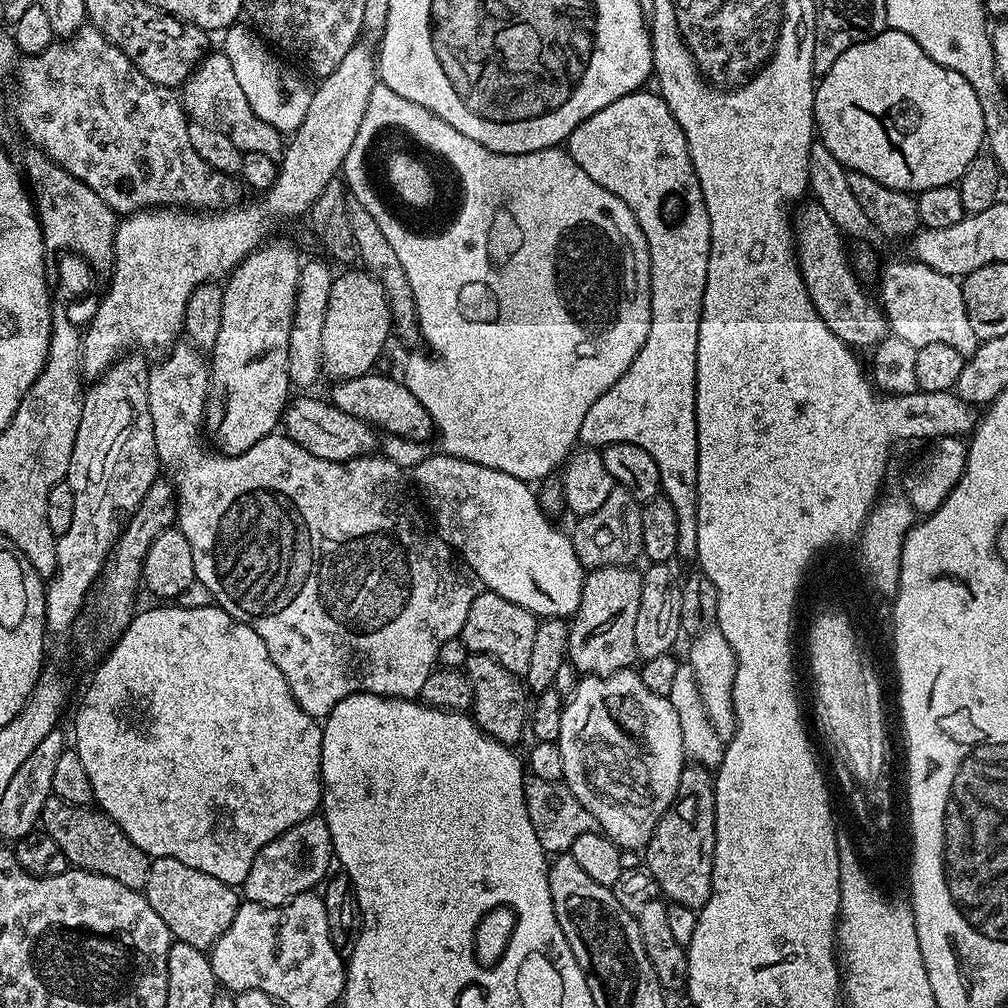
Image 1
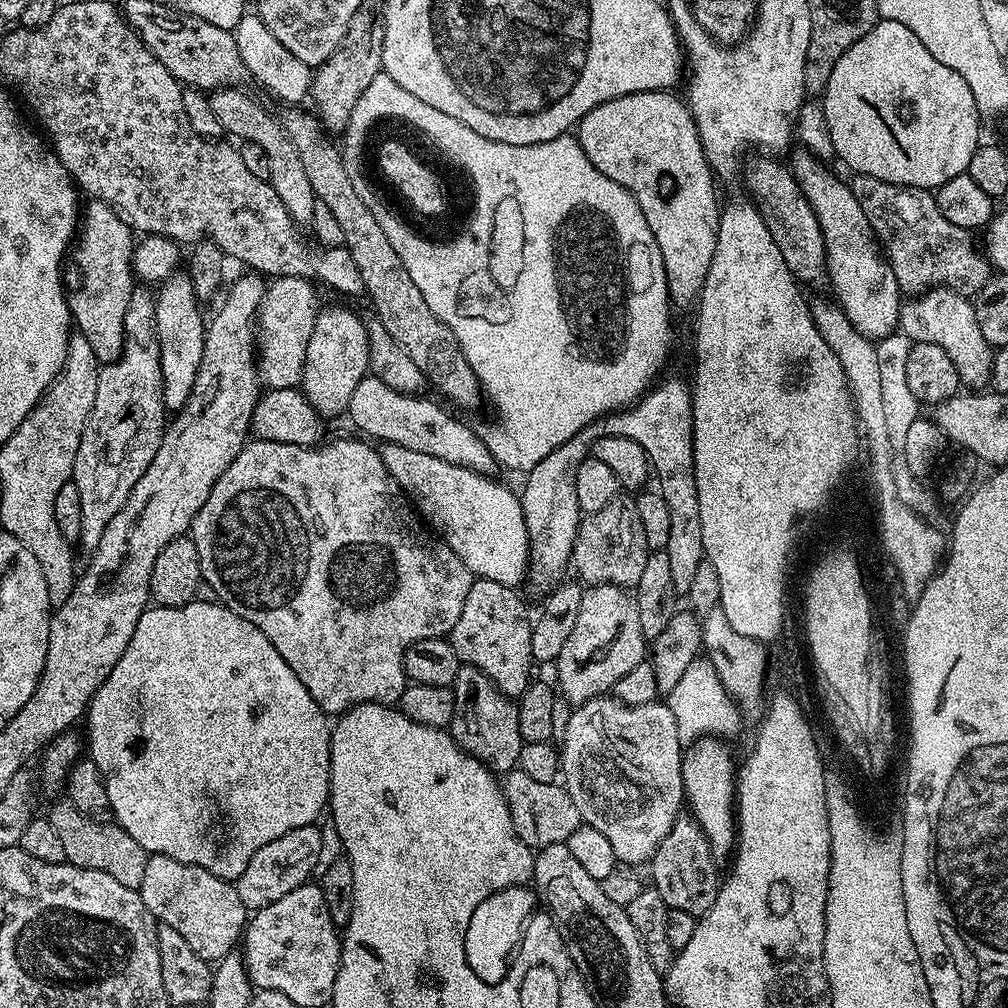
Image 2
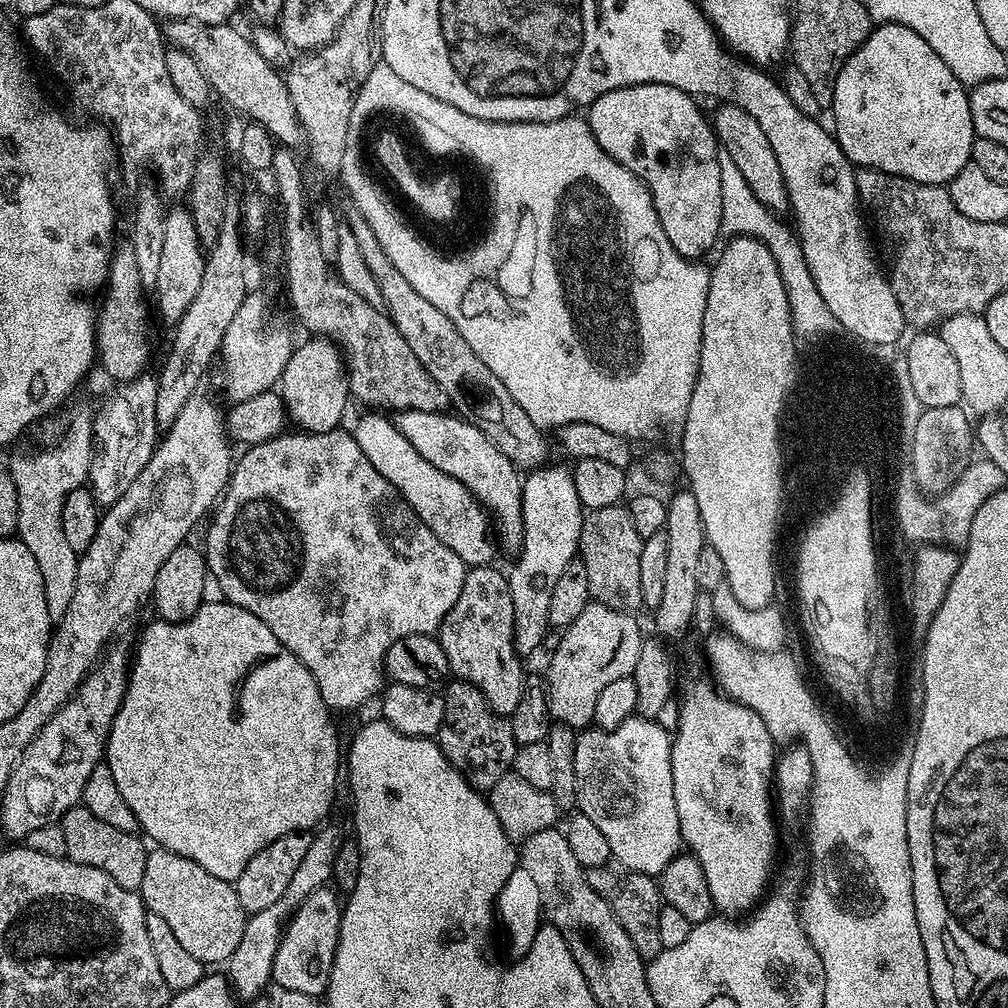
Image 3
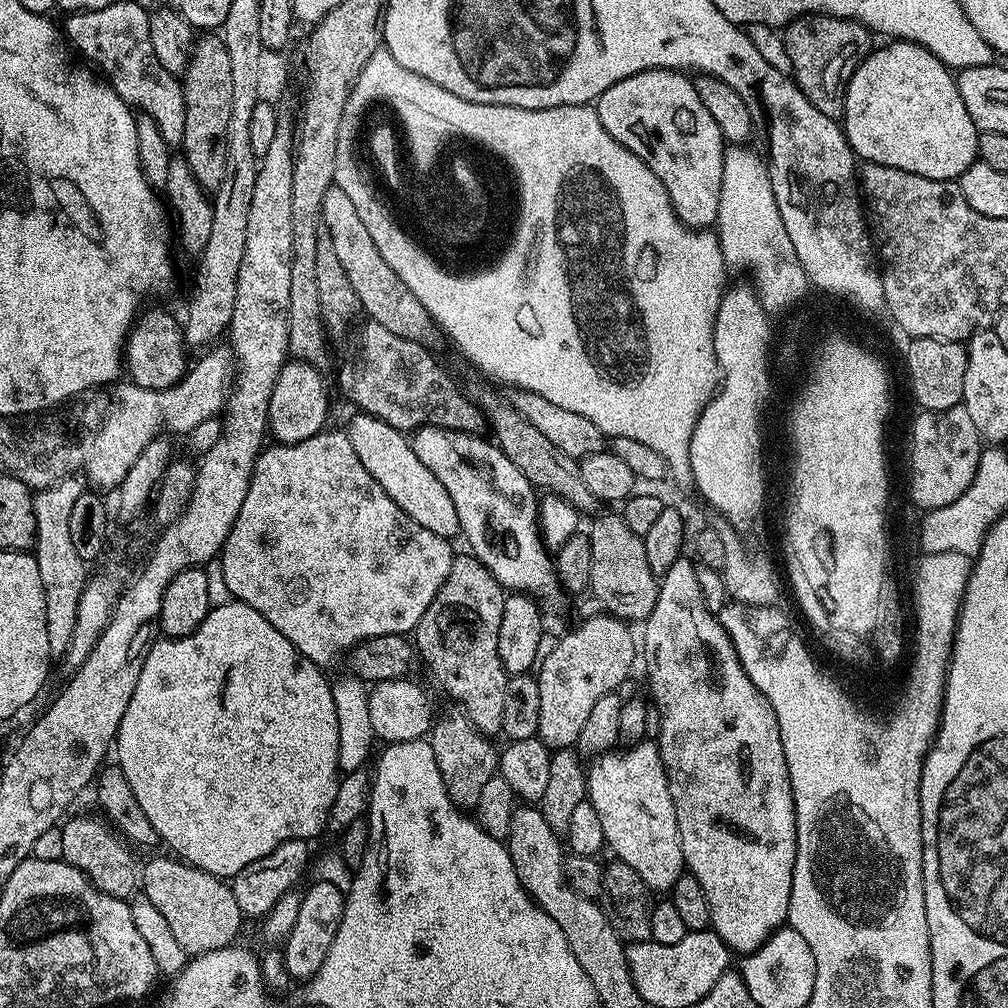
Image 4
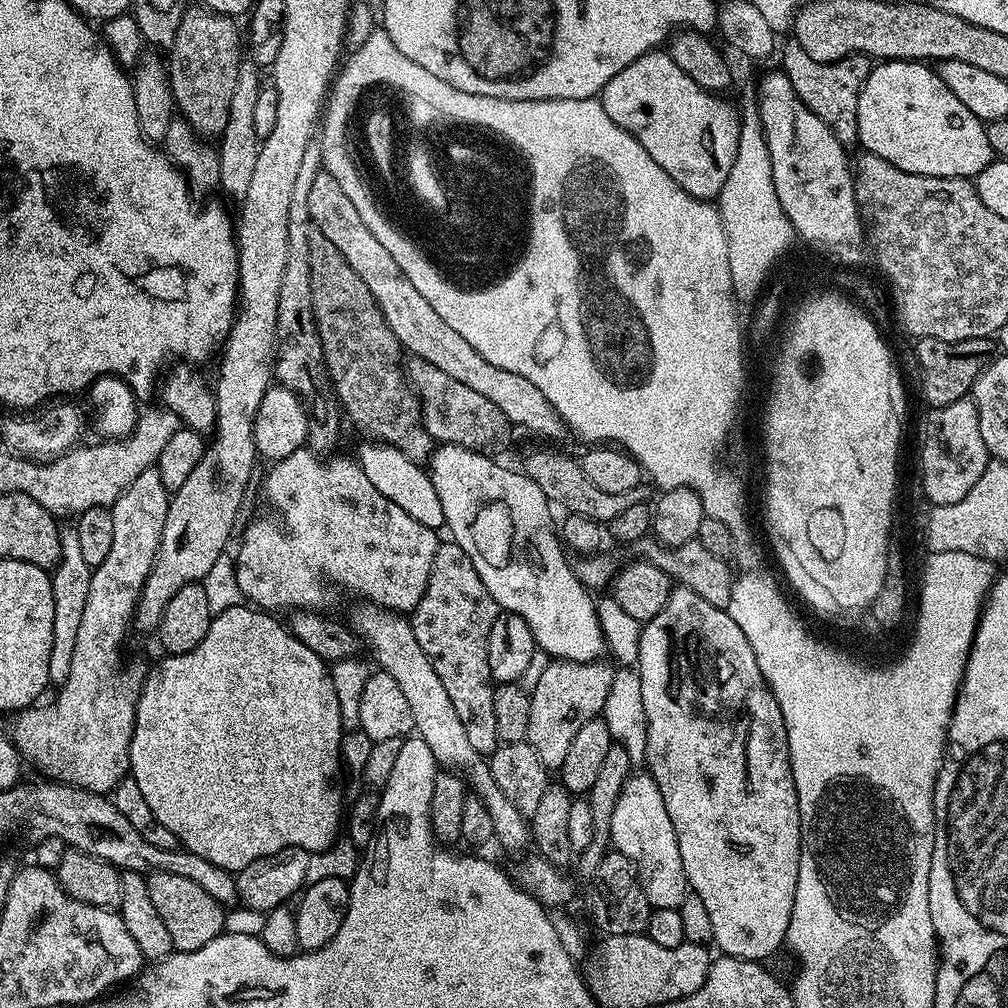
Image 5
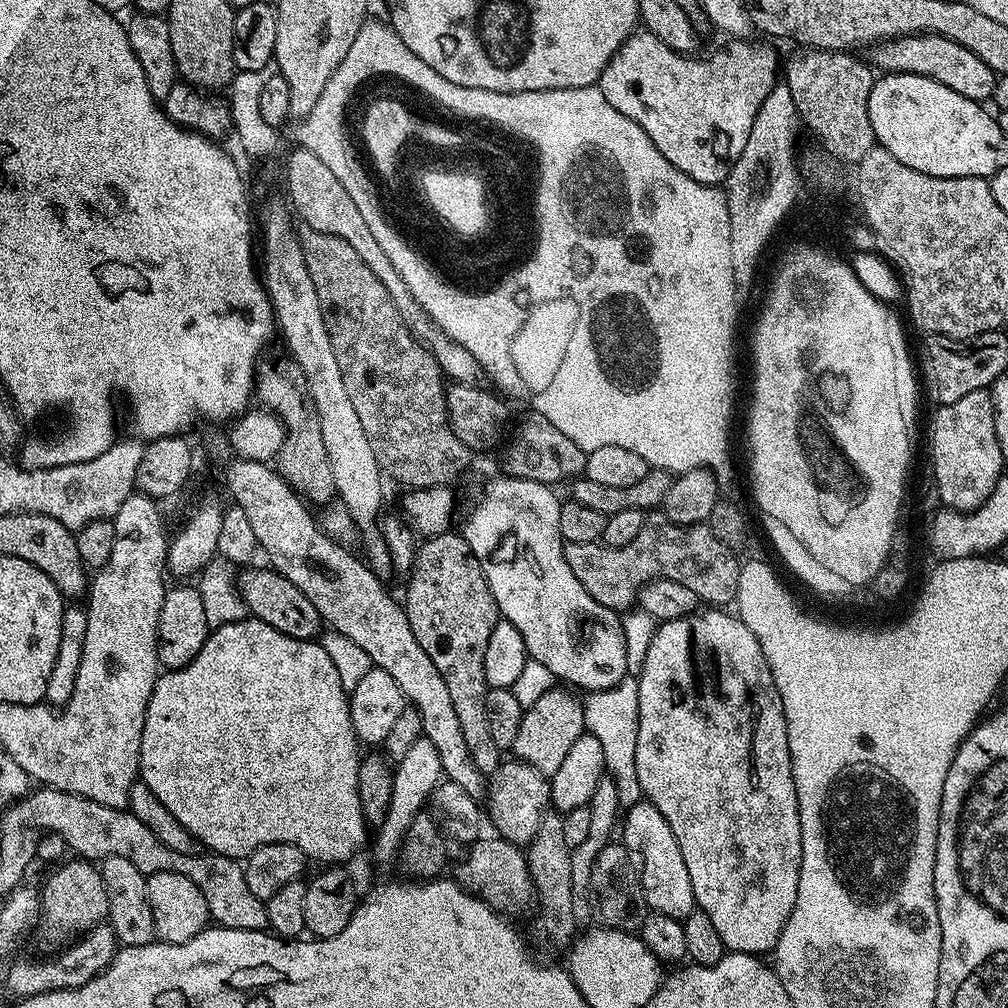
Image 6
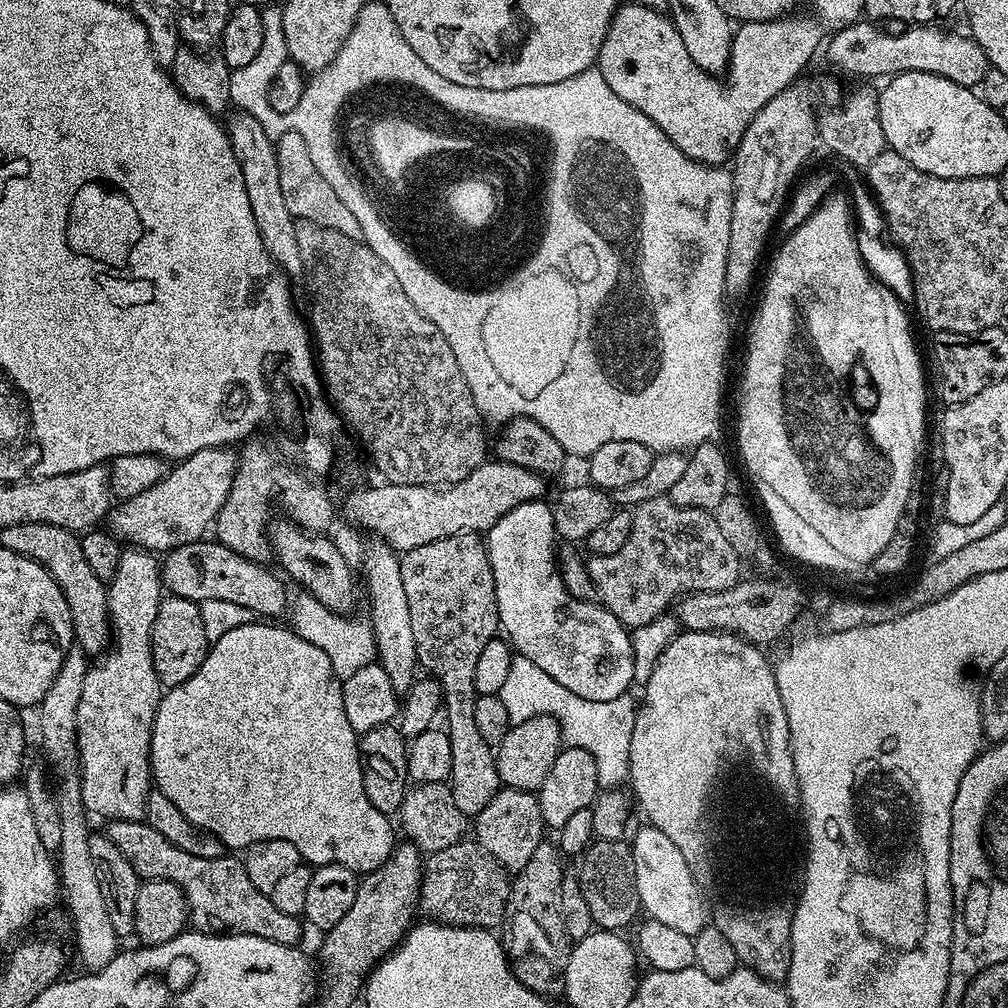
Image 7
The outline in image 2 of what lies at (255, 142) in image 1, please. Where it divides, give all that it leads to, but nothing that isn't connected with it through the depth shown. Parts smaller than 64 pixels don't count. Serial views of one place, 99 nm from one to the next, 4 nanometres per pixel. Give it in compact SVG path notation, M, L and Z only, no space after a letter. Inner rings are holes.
M240 86L215 89L210 96L214 114L218 118L218 122L222 122L225 133L229 137L237 136L237 138L232 138L240 142L262 146L266 158L270 158L268 183L274 186L274 194L278 194L278 198L282 198L282 206L286 206L290 218L297 226L311 225L318 197L310 186L310 178L306 178L306 169L302 167L302 158L298 158L298 150L294 150L292 137L289 136L283 123L277 117L275 120L250 93L243 92L244 90Z

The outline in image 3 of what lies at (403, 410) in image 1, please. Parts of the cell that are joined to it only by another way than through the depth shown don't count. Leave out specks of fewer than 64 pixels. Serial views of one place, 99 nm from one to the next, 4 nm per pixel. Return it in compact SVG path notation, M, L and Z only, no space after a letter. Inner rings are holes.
M406 410L395 417L396 429L430 462L438 466L442 474L458 478L462 486L470 490L475 500L480 501L485 509L500 523L499 543L513 550L519 549L524 540L524 519L522 518L522 476L516 465L478 430L469 420L461 420L448 412L427 412L426 410Z

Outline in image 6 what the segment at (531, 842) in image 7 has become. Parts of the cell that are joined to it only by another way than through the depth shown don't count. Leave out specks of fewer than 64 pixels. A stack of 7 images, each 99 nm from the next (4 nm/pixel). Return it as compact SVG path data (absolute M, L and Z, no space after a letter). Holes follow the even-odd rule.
M505 759L496 771L491 773L490 783L486 788L486 816L492 819L495 835L512 844L526 846L534 838L538 830L538 822L542 822L548 799L549 777L541 774L534 766L524 760Z

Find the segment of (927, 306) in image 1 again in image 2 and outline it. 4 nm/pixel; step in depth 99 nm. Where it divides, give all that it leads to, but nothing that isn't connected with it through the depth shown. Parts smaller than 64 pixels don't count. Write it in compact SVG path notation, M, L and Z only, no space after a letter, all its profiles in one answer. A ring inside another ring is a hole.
M929 288L927 292L921 292L905 299L900 305L899 331L909 337L915 343L930 342L942 346L946 354L950 354L950 362L954 362L954 370L958 370L961 385L970 387L972 390L980 390L991 381L992 358L994 349L992 345L982 338L982 329L978 327L975 303L967 295L953 292L950 288Z

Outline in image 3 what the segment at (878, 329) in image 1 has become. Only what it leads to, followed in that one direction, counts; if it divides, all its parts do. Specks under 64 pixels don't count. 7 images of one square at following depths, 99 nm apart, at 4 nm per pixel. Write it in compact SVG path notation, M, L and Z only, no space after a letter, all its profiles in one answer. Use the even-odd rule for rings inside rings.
M724 102L719 107L720 109L714 114L711 113L710 116L712 131L716 133L719 147L726 154L730 154L734 166L738 166L742 178L746 178L750 190L754 190L754 196L758 198L758 202L762 202L762 206L766 206L777 214L787 213L789 207L786 182L782 178L778 158L774 158L774 149L770 147L762 126L758 126L757 120L737 104Z

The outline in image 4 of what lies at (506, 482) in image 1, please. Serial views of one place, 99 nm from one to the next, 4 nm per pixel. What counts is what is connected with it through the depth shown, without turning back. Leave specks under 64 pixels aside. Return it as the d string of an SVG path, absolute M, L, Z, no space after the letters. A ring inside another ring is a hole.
M367 414L357 415L357 420L352 420L346 425L346 431L350 438L350 446L354 446L354 454L366 466L370 478L398 502L398 506L418 526L426 526L434 534L445 538L452 538L460 532L458 514L454 510L454 502L450 502L450 494L446 494L446 486L418 462L418 454L414 454L409 437L381 420L374 420Z

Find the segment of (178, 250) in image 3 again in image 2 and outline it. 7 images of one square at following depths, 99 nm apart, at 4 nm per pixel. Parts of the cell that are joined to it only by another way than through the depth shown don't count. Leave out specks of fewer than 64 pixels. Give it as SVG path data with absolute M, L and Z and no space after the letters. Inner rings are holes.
M177 270L159 285L156 297L156 321L160 343L160 365L162 366L162 394L164 407L179 410L190 398L198 366L202 362L206 316L200 313L201 301L194 294L192 280L187 271ZM160 288L160 292L159 292Z

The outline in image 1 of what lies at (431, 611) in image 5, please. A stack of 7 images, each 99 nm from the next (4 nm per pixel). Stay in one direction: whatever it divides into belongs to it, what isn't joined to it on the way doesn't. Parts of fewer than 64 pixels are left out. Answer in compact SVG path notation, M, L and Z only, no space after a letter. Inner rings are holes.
M482 590L466 614L459 637L464 640L469 653L486 654L494 658L508 672L523 677L530 666L530 654L534 650L534 634L538 617L533 612L502 598L493 592Z

